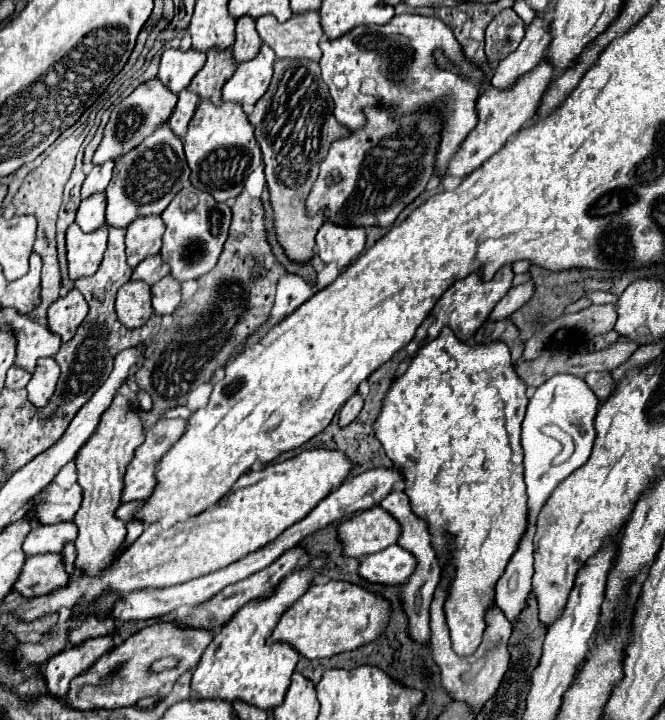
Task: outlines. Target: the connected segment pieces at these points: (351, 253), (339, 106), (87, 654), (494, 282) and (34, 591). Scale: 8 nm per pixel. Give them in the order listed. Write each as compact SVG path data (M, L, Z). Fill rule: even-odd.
M326 219L316 233L316 245L324 263L336 263L338 269L344 269L364 251L366 233L360 227L340 227Z
M394 15L386 25L360 25L352 31L348 31L344 37L338 39L322 39L320 41L320 49L322 49L322 59L320 59L320 67L322 67L322 79L324 83L330 87L330 95L334 99L334 117L338 119L338 123L342 123L344 127L348 127L350 131L362 129L366 125L366 115L364 115L364 107L370 105L378 105L378 103L388 103L388 105L398 105L398 109L402 109L402 113L416 113L418 109L444 109L444 131L440 133L440 145L438 145L438 153L436 153L436 177L444 177L450 159L454 157L454 153L460 149L460 143L468 137L468 133L476 127L478 123L478 111L476 111L476 99L480 95L480 87L486 81L486 73L480 65L472 63L462 47L458 45L452 29L448 29L448 25L444 25L442 21L434 19L434 17L422 17L422 15ZM442 51L442 55L458 69L450 71L444 69L436 63L434 53ZM340 73L346 75L348 83L346 87L340 89ZM364 79L376 79L376 95L364 95L360 91L360 85Z
M96 637L80 649L66 649L50 657L44 669L44 679L50 697L64 699L68 695L72 679L86 673L112 647L112 637Z
M508 263L490 281L484 281L484 277L480 273L476 273L476 271L470 273L468 277L464 277L464 279L454 281L454 285L440 297L440 301L432 309L432 315L436 317L436 321L430 325L428 337L424 339L424 343L430 341L432 337L436 337L442 327L450 327L456 335L460 335L462 341L470 339L474 335L474 331L488 319L494 305L508 293L508 289L512 287L512 277L514 277L512 265Z
M48 553L28 557L14 589L18 589L24 597L40 597L62 589L68 585L68 581L70 575L66 571L62 553Z

